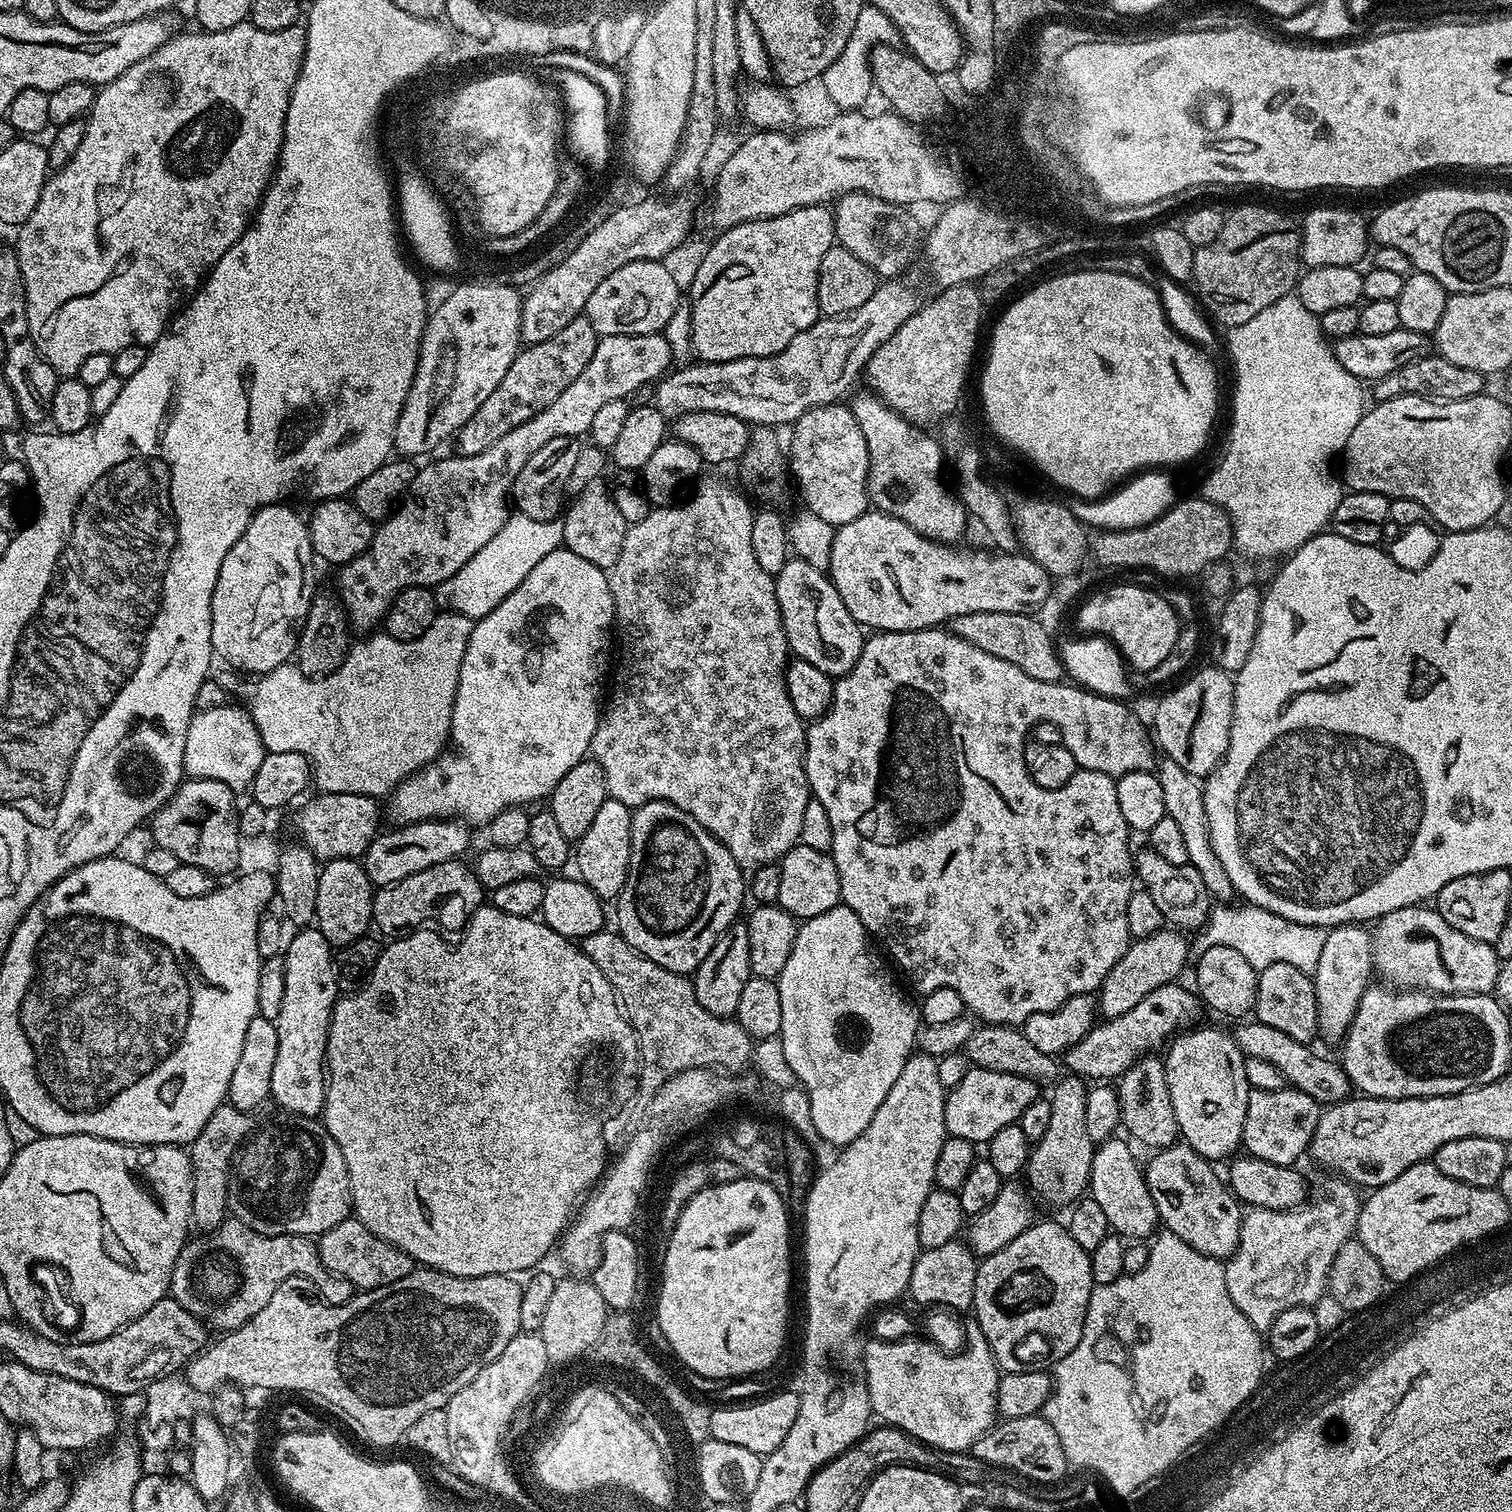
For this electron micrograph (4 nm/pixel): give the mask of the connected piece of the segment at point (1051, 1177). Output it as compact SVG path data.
M1064 1074L1051 1085L1050 1126L1040 1140L1035 1141L1032 1157L1028 1160L1027 1187L1037 1192L1054 1207L1071 1206L1085 1195L1091 1178L1094 1142L1086 1131L1086 1098L1088 1088L1079 1076Z

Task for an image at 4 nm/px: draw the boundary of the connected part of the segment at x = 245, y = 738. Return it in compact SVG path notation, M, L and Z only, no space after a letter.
M225 706L218 710L197 711L188 722L184 747L184 770L189 777L198 780L222 782L234 790L247 789L266 749L252 717L243 707Z

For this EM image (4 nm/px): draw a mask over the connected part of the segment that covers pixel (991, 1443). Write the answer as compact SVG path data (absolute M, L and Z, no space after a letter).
M1040 1414L1013 1420L1001 1419L972 1443L970 1454L993 1469L1009 1468L1028 1480L1037 1480L1040 1486L1063 1481L1070 1471L1066 1450L1062 1450L1062 1442L1058 1434L1054 1434L1054 1426L1050 1426L1050 1422Z

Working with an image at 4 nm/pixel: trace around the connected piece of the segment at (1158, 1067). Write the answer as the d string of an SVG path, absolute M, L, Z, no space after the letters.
M1149 1054L1134 1061L1118 1077L1115 1089L1120 1102L1120 1124L1138 1143L1145 1144L1148 1150L1159 1150L1161 1148L1168 1148L1171 1144L1175 1144L1181 1139L1178 1118L1174 1118L1174 1102L1170 1102L1170 1086L1166 1086L1164 1061L1159 1055Z

